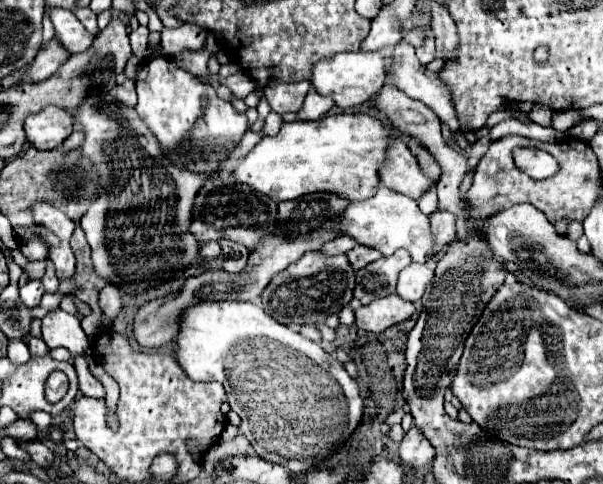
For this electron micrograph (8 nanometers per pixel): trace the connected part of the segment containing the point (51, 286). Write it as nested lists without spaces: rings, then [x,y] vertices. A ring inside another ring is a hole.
[[[45,259],[45,265],[47,265],[45,275],[39,281],[41,281],[41,285],[43,285],[43,289],[47,293],[55,293],[57,291],[57,285],[59,285],[59,279],[55,277],[55,267],[53,267],[53,263],[49,259]]]

